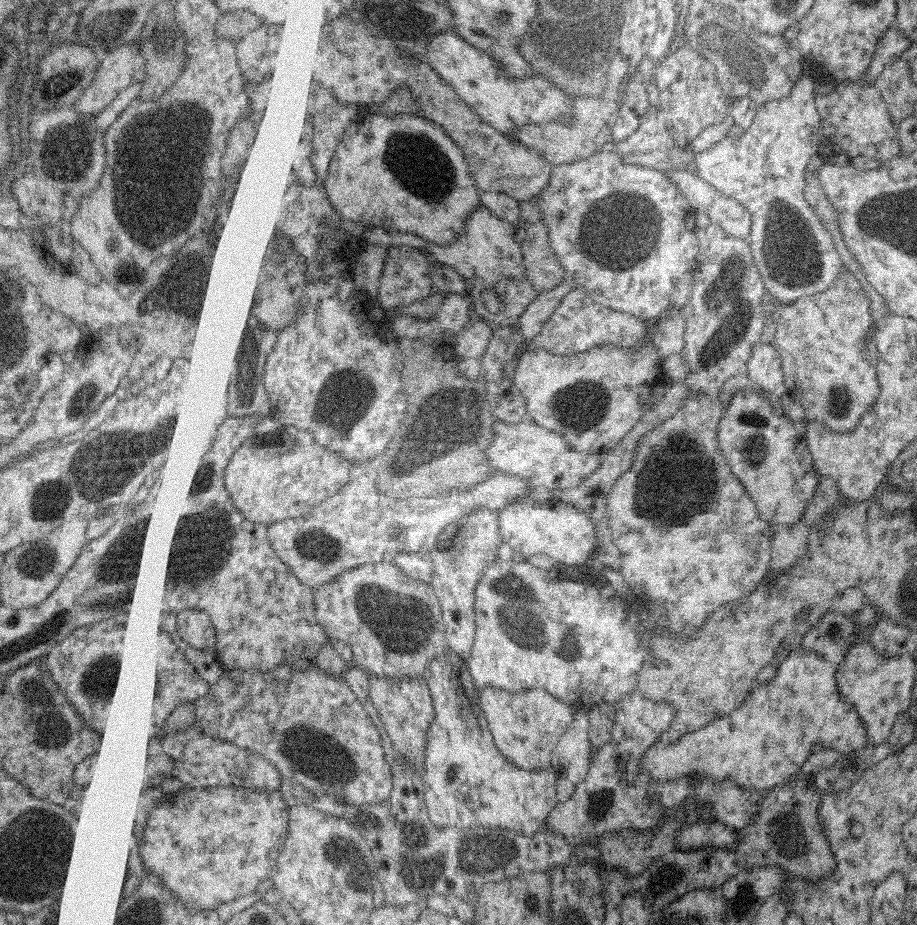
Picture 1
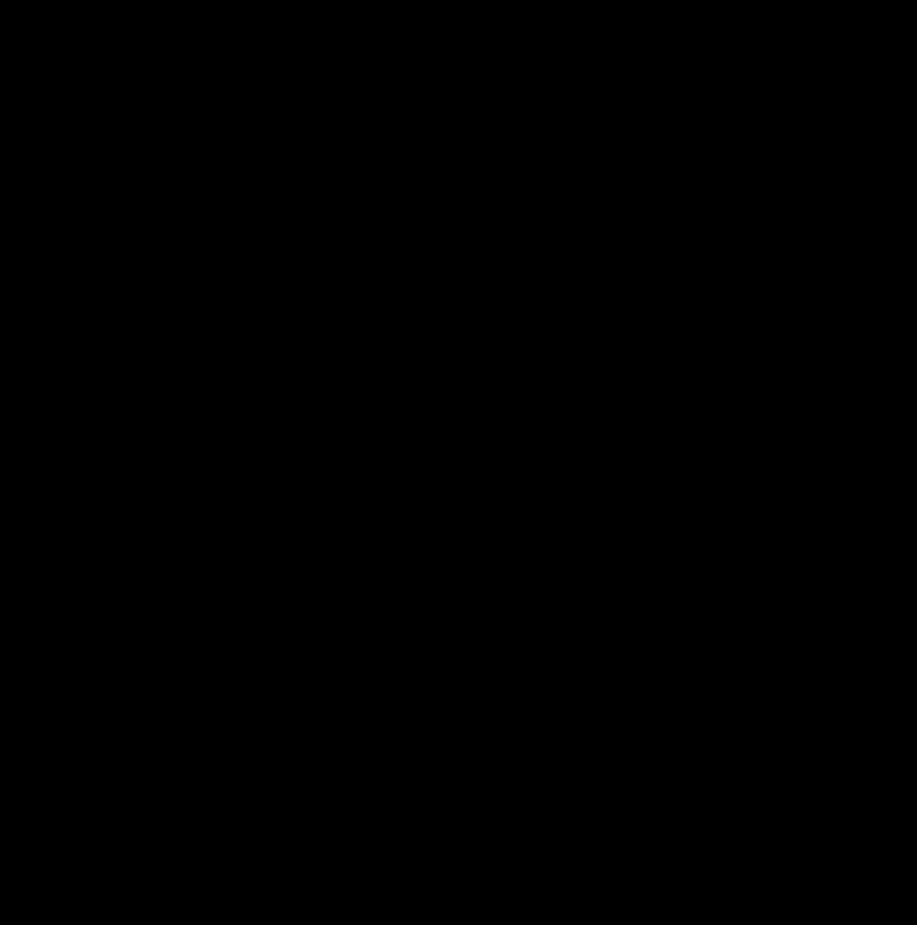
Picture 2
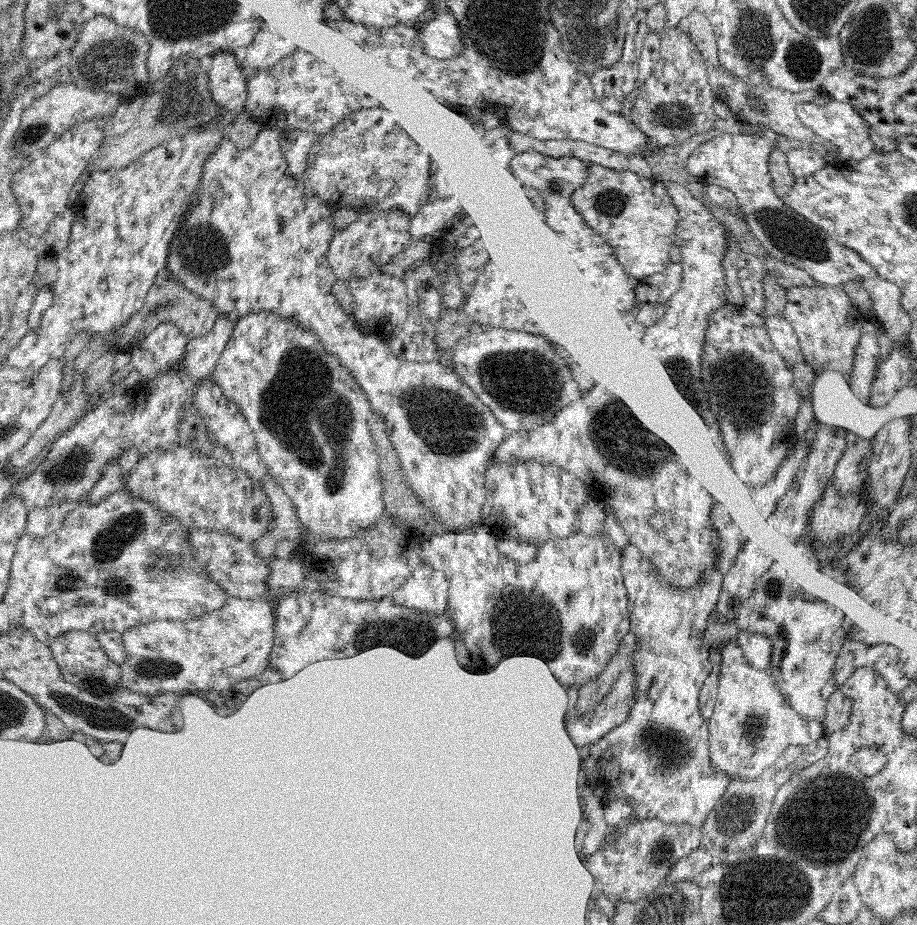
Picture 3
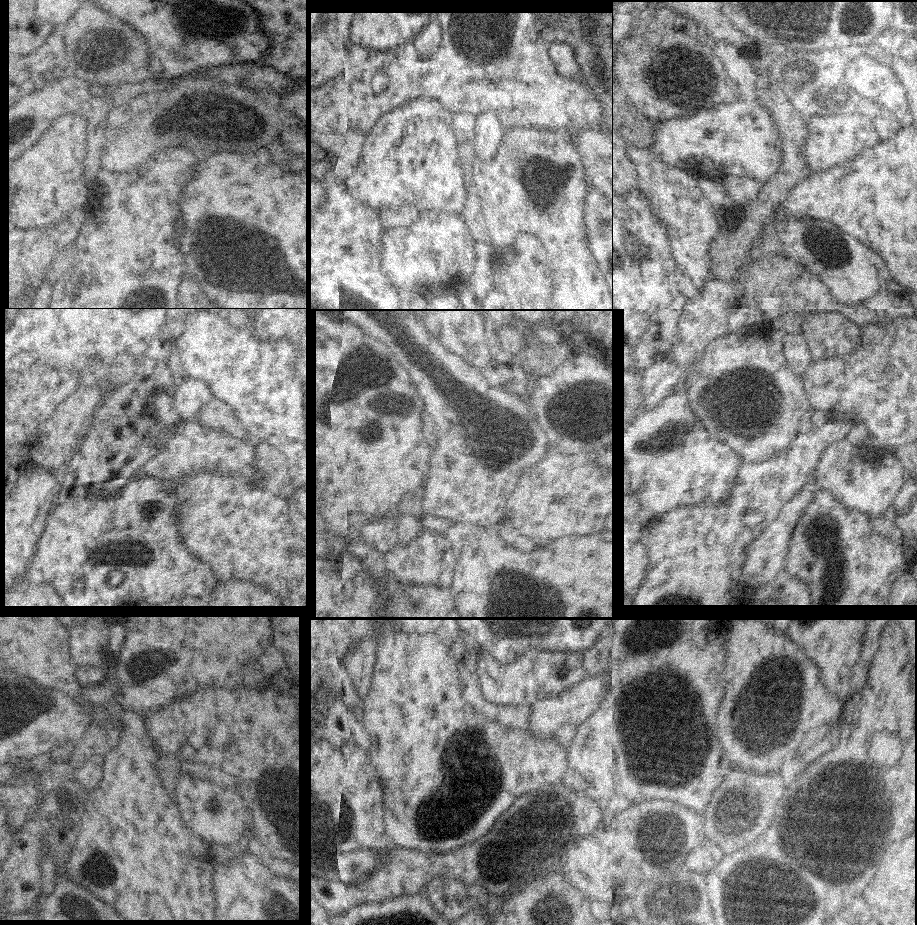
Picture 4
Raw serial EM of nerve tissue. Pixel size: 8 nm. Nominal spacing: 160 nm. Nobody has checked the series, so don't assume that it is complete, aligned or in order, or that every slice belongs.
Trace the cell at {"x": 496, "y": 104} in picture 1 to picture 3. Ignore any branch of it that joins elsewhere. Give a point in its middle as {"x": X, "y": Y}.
{"x": 441, "y": 38}

